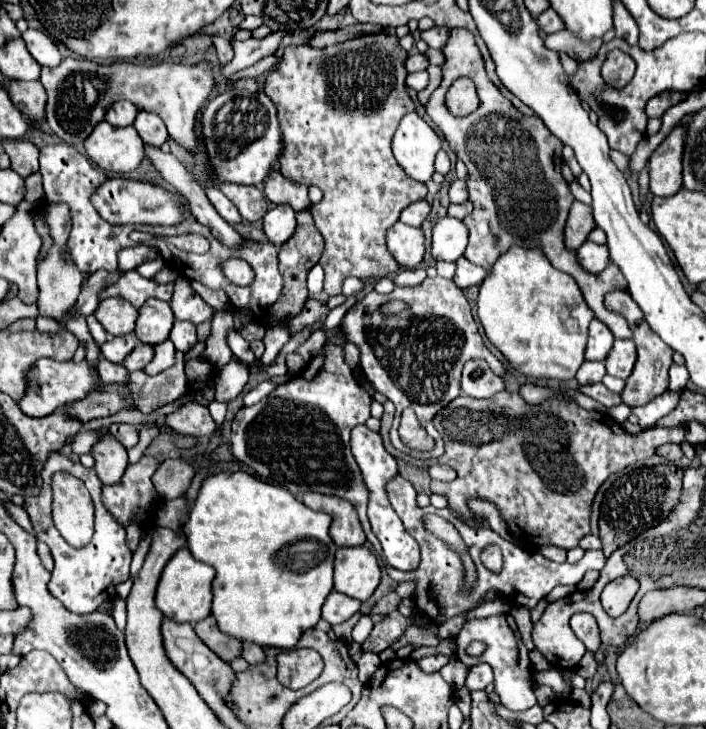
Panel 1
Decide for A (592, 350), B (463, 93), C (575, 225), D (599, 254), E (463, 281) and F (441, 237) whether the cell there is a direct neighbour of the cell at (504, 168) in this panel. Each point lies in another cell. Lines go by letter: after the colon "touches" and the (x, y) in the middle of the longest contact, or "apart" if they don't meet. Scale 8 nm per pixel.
A: touches (606, 327)
B: touches (476, 94)
C: touches (564, 228)
D: touches (587, 269)
E: touches (475, 263)
F: touches (468, 235)

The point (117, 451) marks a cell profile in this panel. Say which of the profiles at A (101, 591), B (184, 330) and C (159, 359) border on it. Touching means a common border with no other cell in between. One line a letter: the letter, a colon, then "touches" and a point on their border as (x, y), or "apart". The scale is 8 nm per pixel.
A: touches (98, 477)
B: apart
C: apart

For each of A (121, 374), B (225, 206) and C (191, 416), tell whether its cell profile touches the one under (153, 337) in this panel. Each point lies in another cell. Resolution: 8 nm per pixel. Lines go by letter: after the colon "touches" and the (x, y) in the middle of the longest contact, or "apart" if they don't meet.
A: apart
B: apart
C: apart

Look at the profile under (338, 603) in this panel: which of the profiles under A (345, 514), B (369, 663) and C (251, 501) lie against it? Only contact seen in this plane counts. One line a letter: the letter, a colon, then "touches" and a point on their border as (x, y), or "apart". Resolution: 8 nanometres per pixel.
A: apart
B: apart
C: touches (324, 602)

